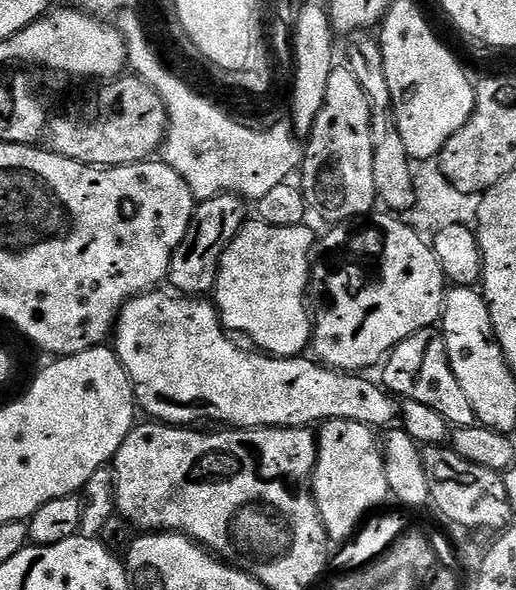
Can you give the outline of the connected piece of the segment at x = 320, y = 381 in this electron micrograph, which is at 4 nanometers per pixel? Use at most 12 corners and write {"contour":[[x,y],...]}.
{"contour":[[155,288],[112,346],[151,419],[386,428],[377,381],[249,354],[213,301]]}

